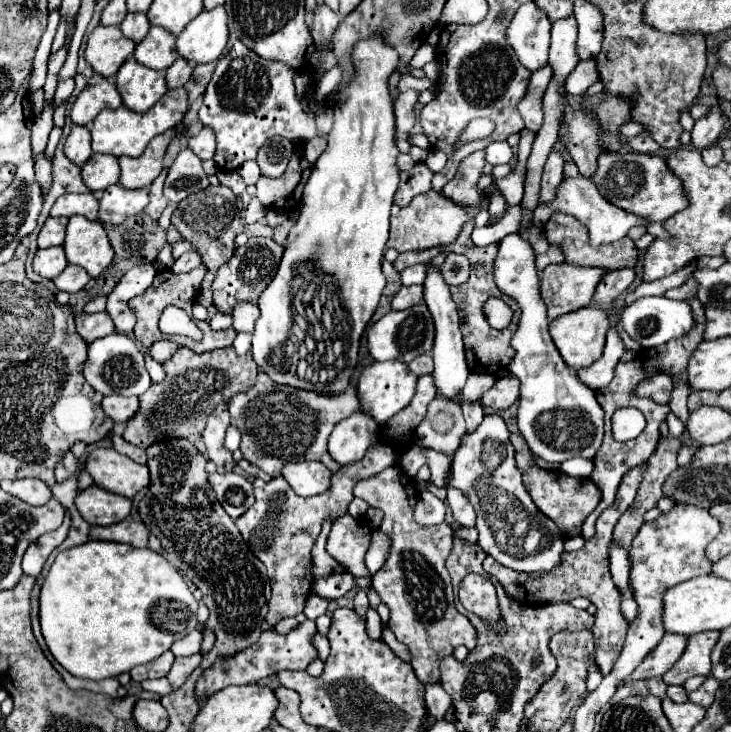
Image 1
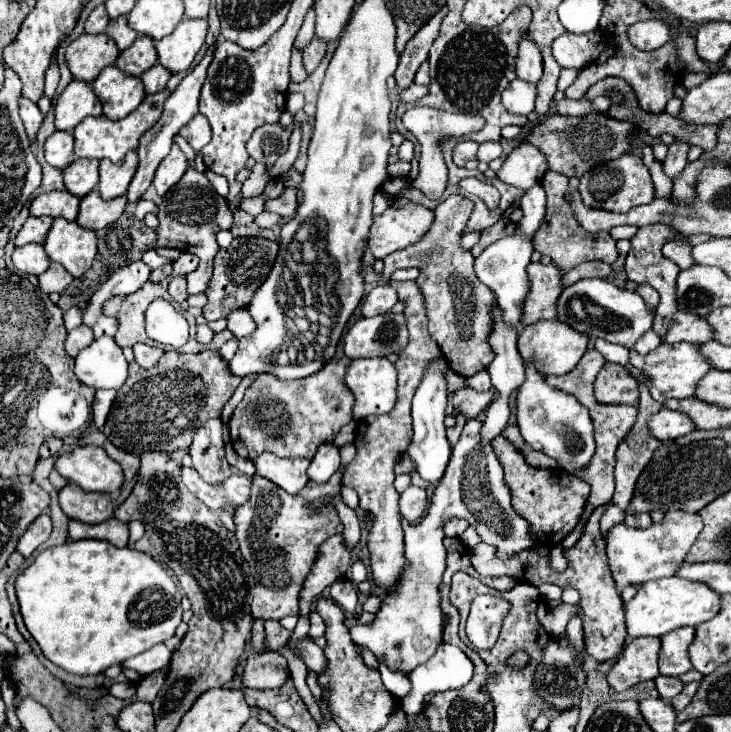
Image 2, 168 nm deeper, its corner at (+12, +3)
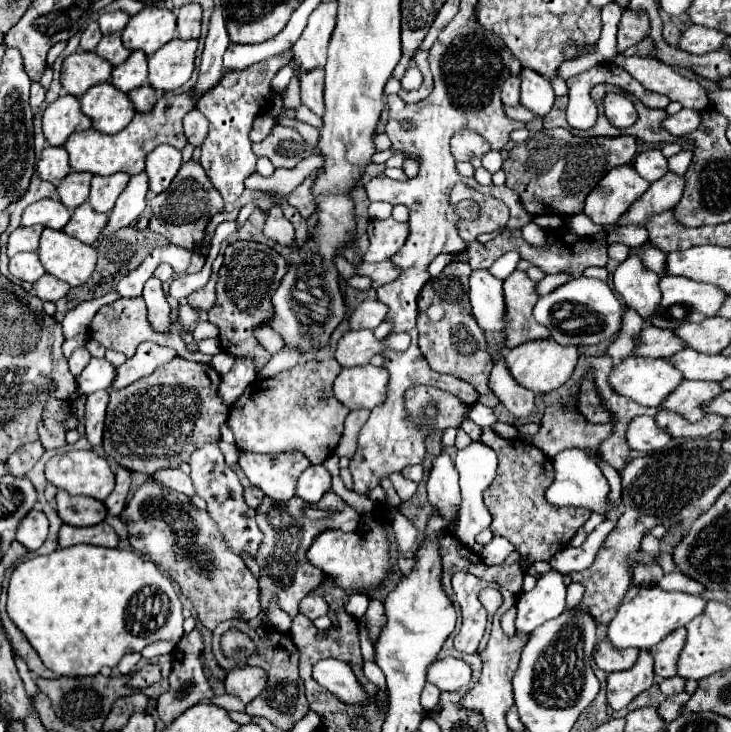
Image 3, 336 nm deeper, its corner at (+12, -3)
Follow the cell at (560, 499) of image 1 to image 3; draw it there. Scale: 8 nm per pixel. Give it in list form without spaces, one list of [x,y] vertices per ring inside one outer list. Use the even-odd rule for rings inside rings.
[[[482,428],[480,442],[490,446],[498,454],[498,476],[492,486],[484,490],[484,506],[492,514],[490,530],[494,536],[502,536],[514,544],[520,554],[522,568],[536,560],[550,560],[556,552],[566,548],[576,530],[590,518],[584,508],[556,508],[546,502],[544,490],[554,480],[552,460],[536,446],[522,438],[502,438],[492,428]]]

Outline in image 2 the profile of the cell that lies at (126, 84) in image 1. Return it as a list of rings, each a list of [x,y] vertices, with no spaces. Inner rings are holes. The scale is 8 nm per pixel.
[[[116,66],[104,68],[92,88],[104,104],[104,114],[112,120],[128,116],[146,96],[142,80],[122,72]]]

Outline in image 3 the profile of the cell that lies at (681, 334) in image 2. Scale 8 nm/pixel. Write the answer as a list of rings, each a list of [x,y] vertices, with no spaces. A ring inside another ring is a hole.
[[[644,326],[640,334],[640,346],[634,346],[632,356],[648,356],[648,358],[668,358],[670,354],[676,354],[684,348],[684,342],[674,336],[672,330],[656,328],[656,326]]]

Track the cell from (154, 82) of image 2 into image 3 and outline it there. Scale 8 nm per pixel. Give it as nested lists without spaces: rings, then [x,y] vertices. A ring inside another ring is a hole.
[[[140,86],[132,92],[128,92],[128,96],[130,96],[136,112],[150,112],[156,104],[156,90],[152,86]]]

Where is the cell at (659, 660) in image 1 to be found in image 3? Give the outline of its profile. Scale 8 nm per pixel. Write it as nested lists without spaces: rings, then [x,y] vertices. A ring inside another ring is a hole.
[[[640,650],[638,662],[624,672],[608,674],[608,706],[612,710],[622,710],[628,706],[638,694],[648,690],[654,684],[652,656],[648,650]]]

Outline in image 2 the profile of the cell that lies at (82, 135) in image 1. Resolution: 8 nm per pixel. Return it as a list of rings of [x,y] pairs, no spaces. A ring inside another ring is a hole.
[[[54,132],[46,144],[46,162],[58,170],[64,170],[70,162],[74,162],[74,136],[70,132]]]

